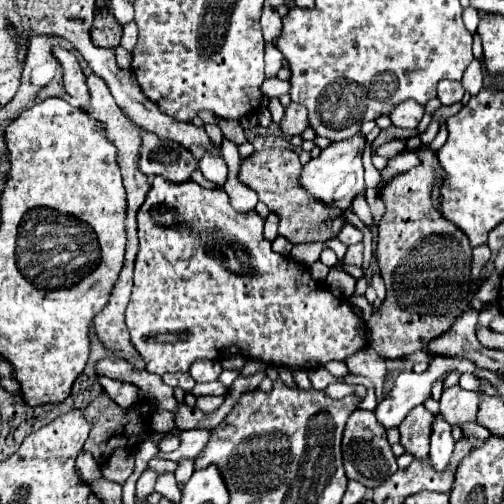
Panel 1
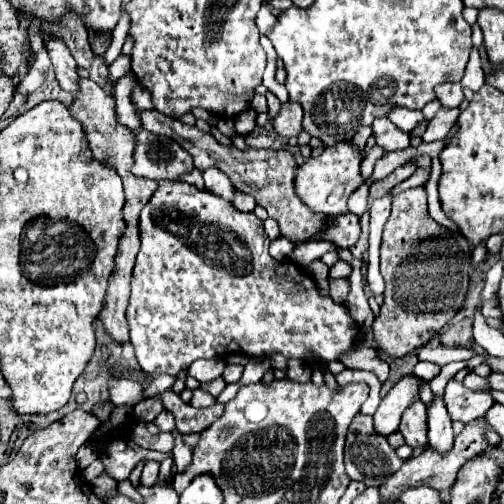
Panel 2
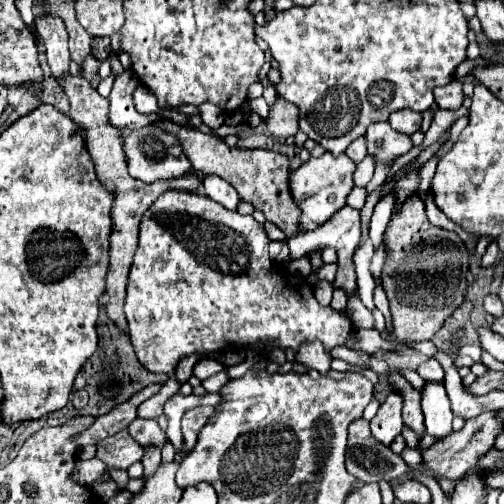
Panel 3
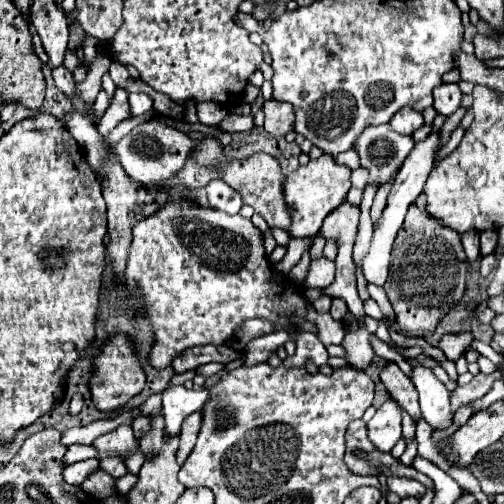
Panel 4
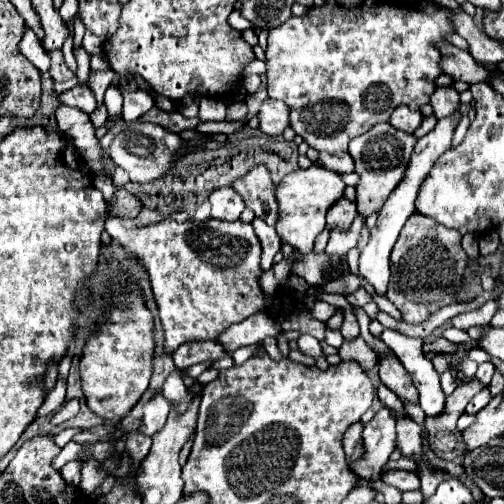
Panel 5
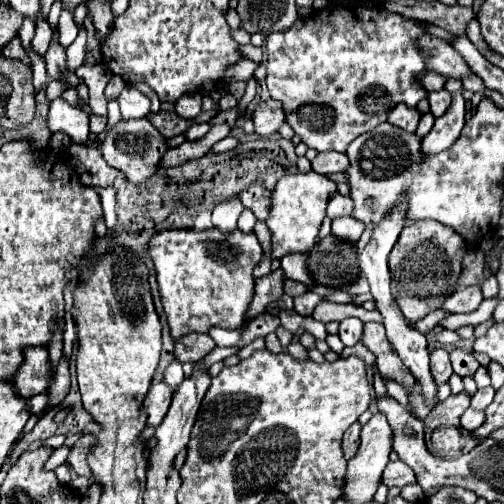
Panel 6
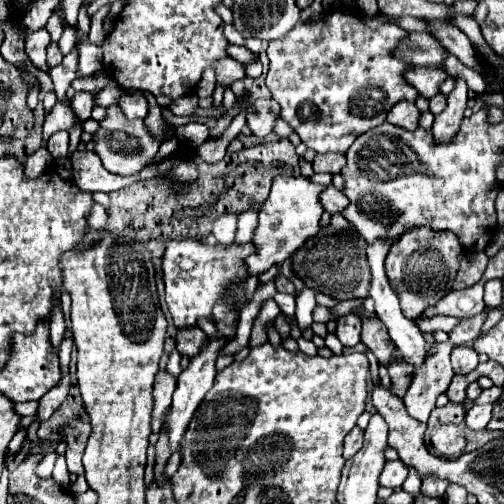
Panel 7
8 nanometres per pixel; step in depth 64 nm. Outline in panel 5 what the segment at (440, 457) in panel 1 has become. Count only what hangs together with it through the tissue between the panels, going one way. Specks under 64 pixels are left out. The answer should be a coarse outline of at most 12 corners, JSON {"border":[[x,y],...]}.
{"border":[[394,328],[382,342],[400,358],[420,392],[426,416],[444,410],[440,376],[426,358],[422,338]]}

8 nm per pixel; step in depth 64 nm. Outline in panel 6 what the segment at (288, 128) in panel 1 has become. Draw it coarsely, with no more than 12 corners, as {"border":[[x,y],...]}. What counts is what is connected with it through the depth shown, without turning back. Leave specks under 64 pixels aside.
{"border":[[264,100],[252,110],[258,136],[276,134],[284,110],[276,100]]}

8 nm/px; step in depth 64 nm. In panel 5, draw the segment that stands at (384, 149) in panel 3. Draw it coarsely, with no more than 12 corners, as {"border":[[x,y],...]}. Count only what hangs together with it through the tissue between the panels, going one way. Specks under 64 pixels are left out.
{"border":[[376,124],[348,146],[358,214],[380,212],[404,178],[410,134]]}

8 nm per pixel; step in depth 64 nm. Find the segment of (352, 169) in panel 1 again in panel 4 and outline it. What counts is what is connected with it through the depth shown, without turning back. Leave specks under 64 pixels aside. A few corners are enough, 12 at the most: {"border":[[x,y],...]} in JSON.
{"border":[[328,154],[284,178],[290,238],[314,240],[350,190]]}

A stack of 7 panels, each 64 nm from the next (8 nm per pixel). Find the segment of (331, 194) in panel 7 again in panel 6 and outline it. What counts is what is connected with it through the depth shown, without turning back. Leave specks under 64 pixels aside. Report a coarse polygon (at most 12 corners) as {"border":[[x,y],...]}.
{"border":[[334,192],[328,198],[330,218],[352,212],[352,198]]}

